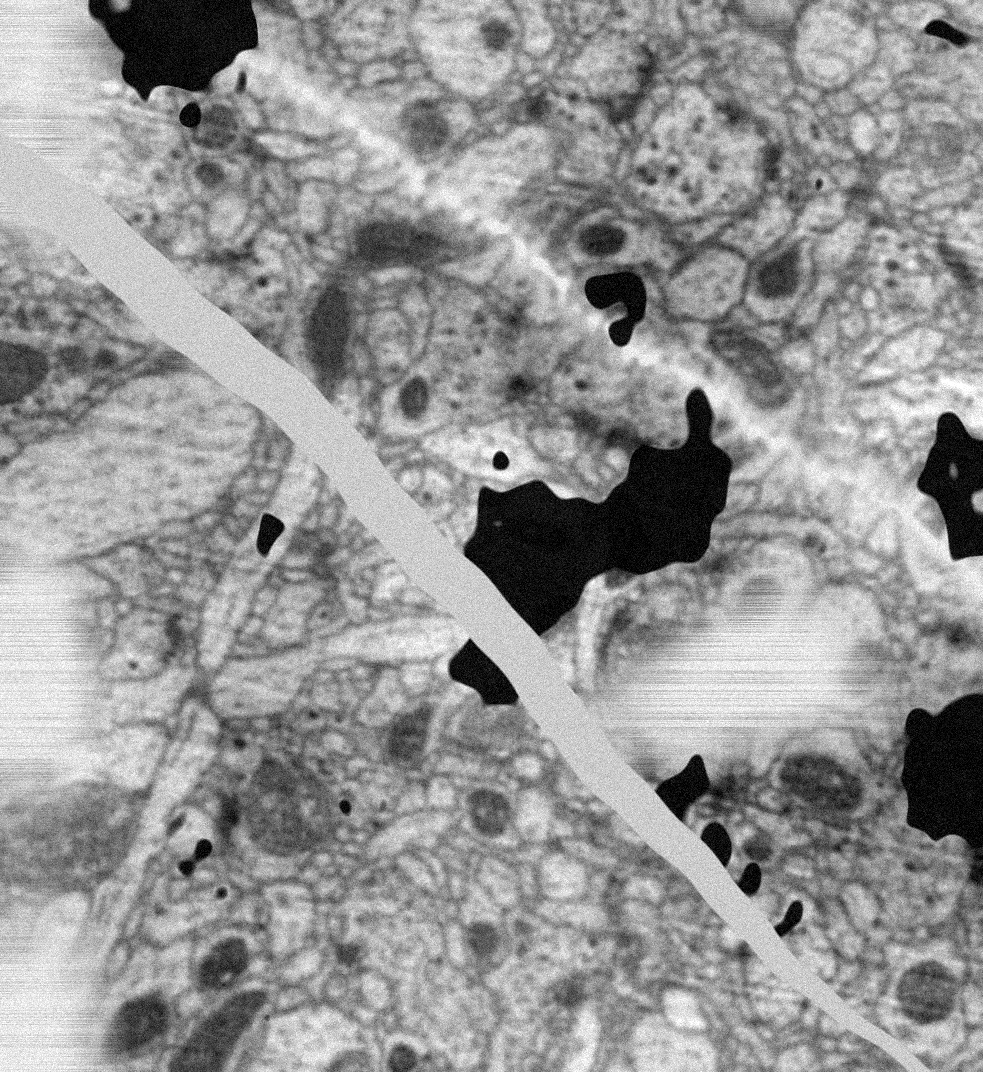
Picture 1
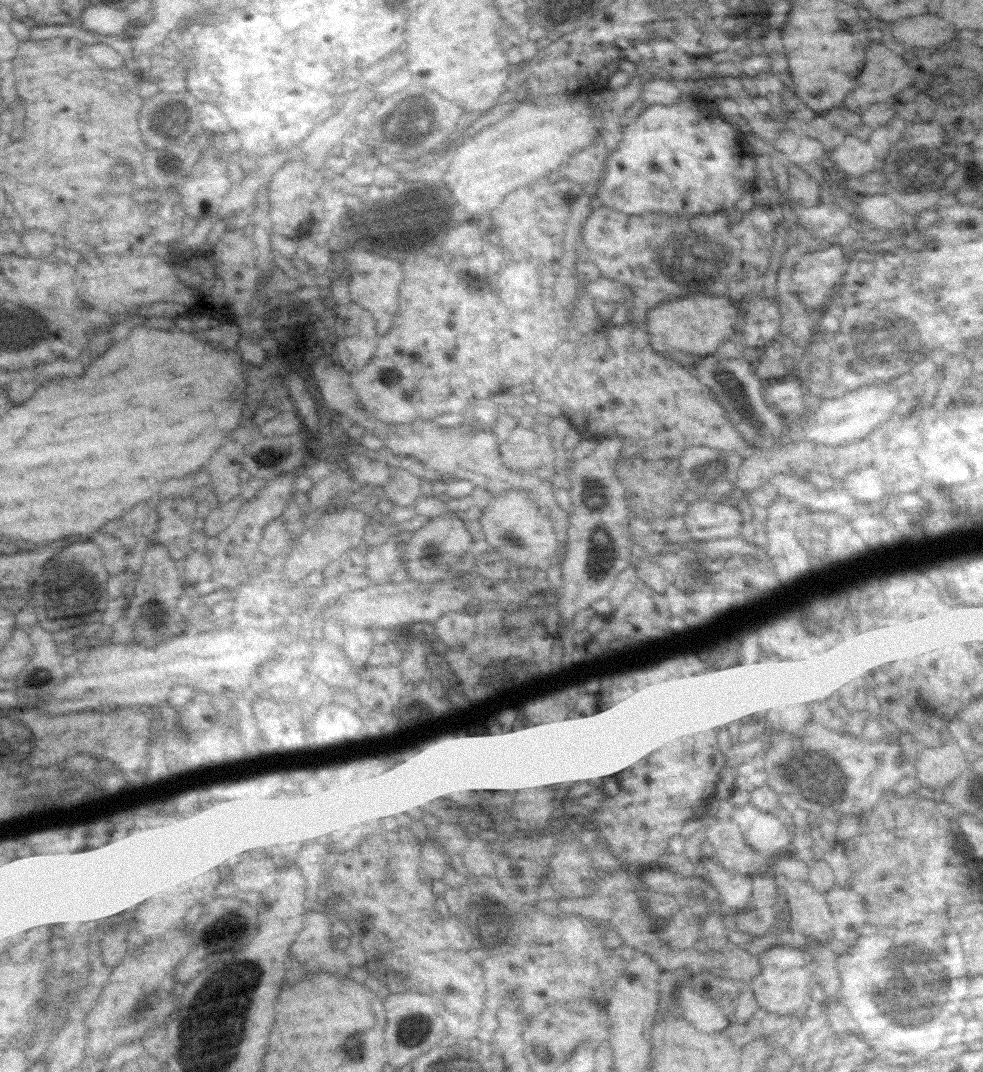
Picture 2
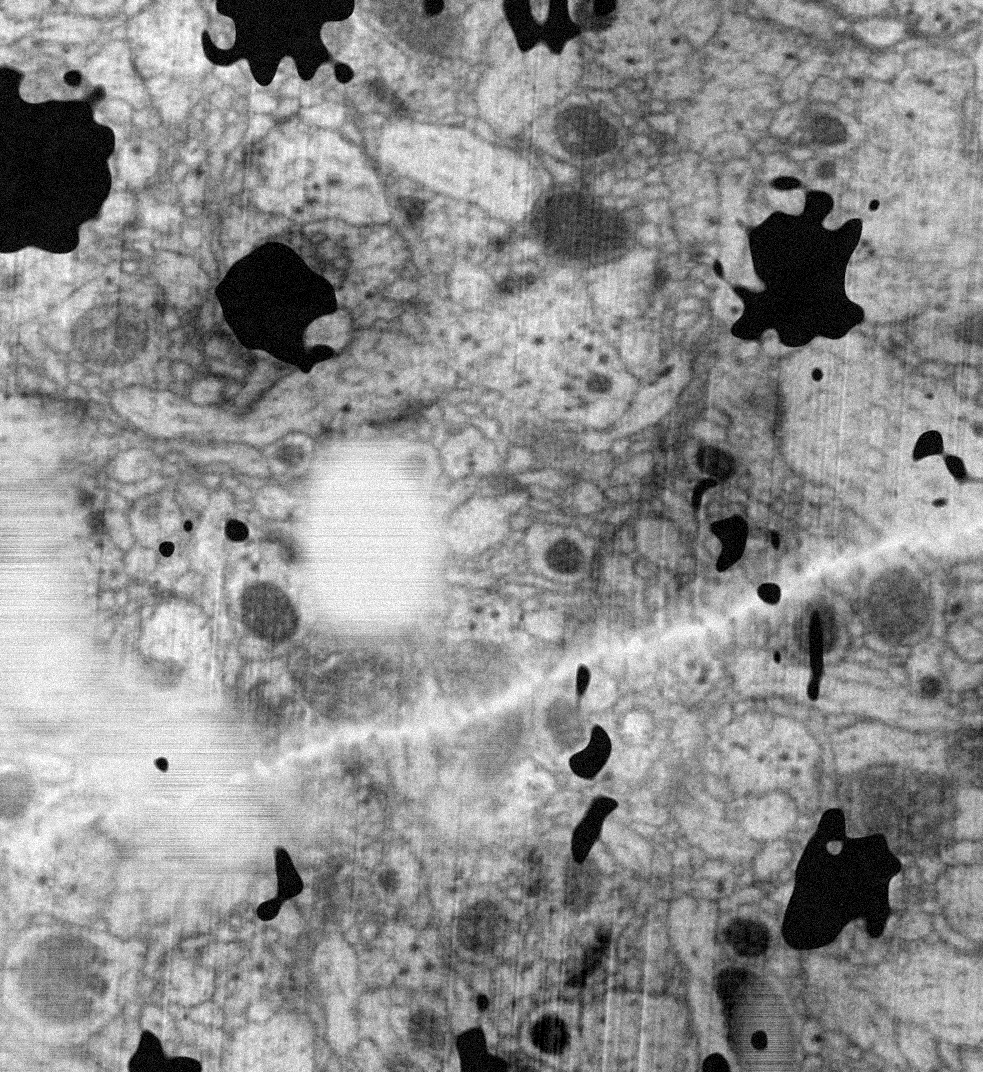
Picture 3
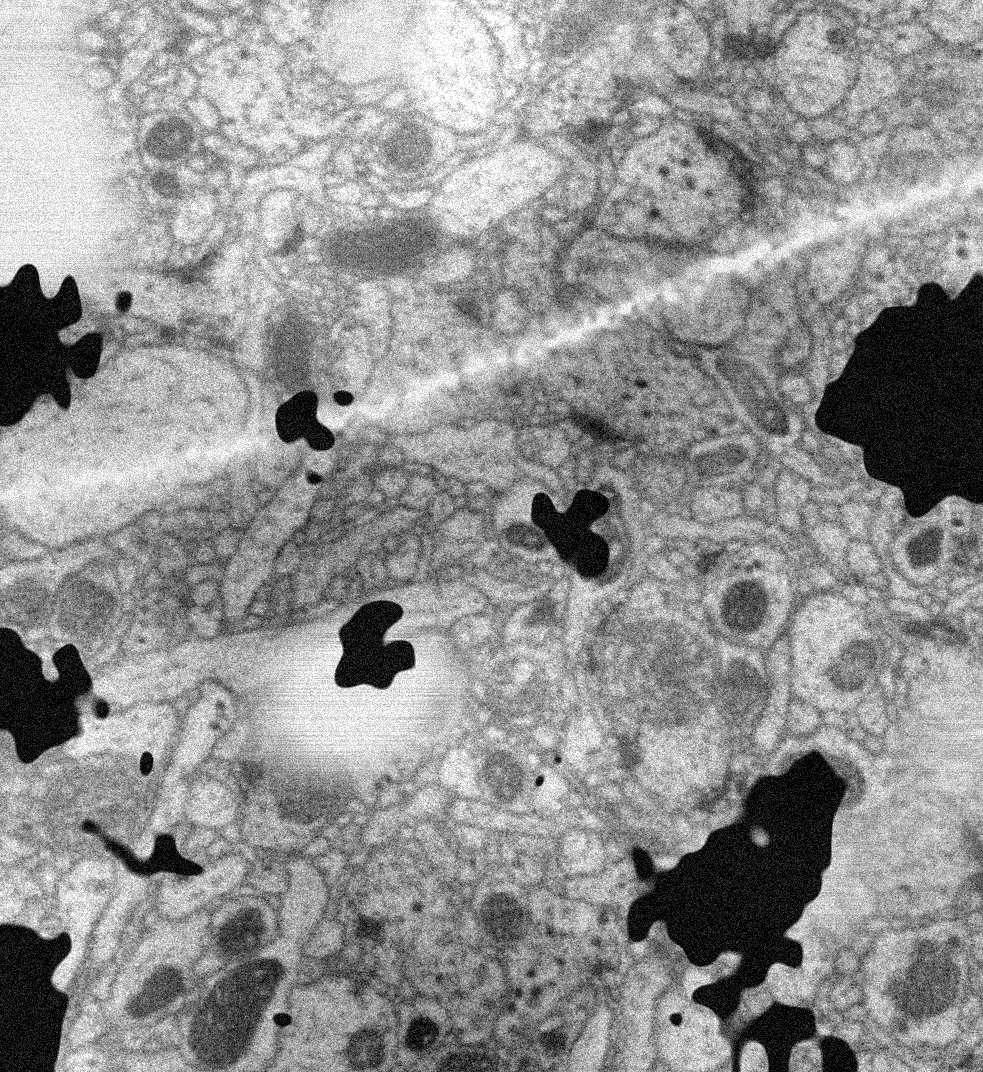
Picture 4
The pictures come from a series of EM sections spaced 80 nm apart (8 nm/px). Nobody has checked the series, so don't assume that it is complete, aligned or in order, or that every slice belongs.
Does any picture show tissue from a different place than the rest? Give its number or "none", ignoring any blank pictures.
none

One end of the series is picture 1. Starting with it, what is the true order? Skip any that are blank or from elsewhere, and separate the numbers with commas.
1, 4, 2, 3

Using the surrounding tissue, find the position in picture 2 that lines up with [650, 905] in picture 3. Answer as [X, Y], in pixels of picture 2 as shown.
[317, 892]

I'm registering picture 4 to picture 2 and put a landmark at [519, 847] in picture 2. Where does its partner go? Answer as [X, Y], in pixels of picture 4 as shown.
[531, 841]

